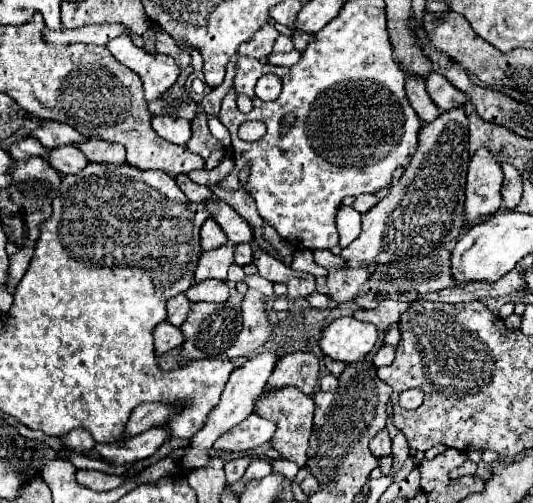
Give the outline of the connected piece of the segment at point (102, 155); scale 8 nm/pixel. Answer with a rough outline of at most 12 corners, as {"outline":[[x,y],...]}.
{"outline":[[89,138],[77,148],[99,164],[123,166],[119,144]]}

